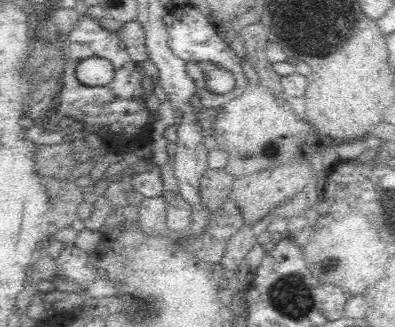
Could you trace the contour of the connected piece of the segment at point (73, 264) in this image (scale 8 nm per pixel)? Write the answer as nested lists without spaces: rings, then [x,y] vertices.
[[[78,246],[64,247],[56,260],[57,279],[68,278],[78,283],[82,289],[90,286],[95,277],[95,269],[89,264],[89,256]]]

